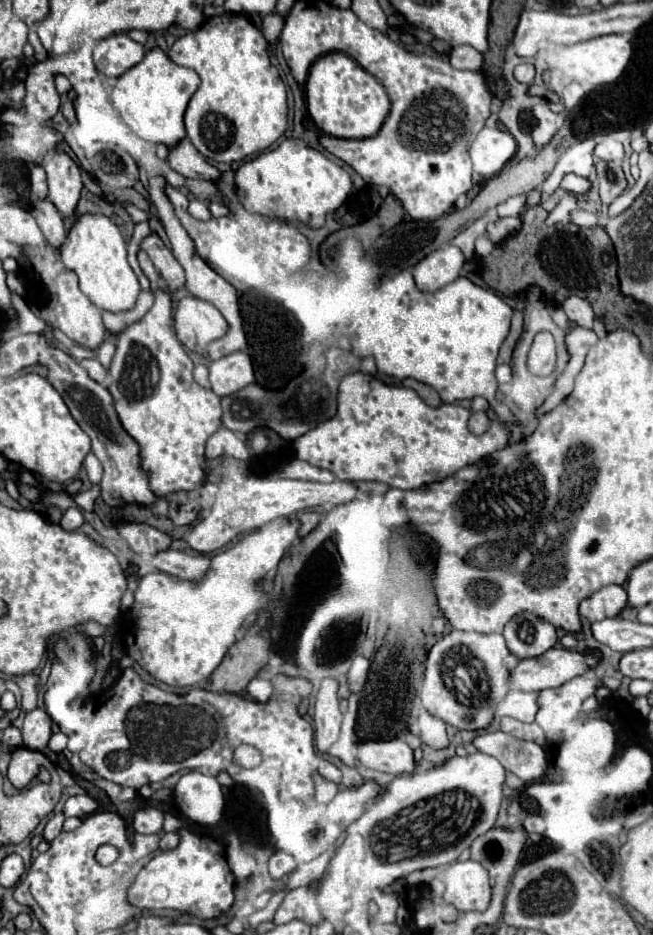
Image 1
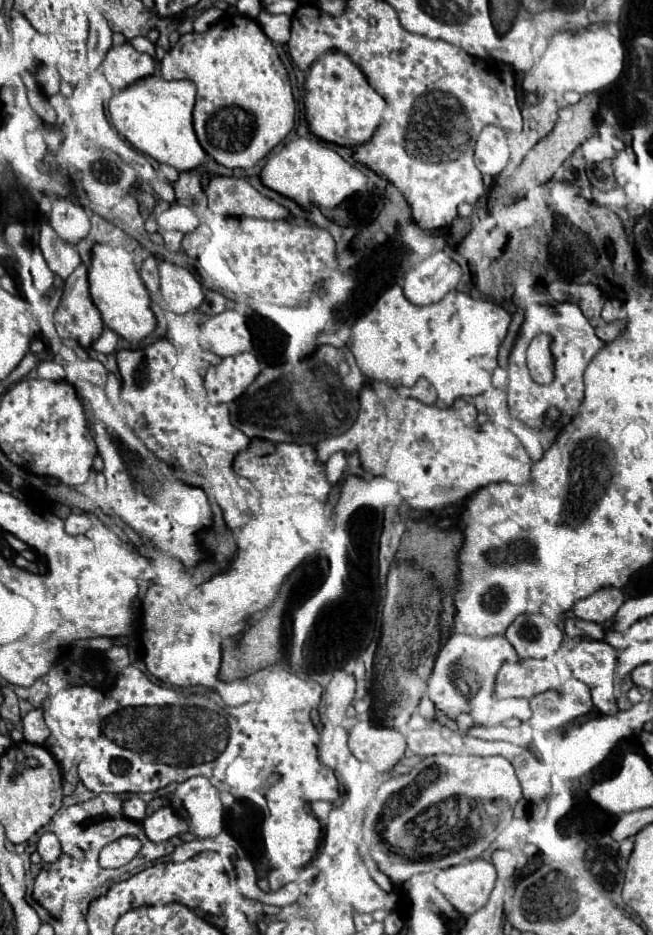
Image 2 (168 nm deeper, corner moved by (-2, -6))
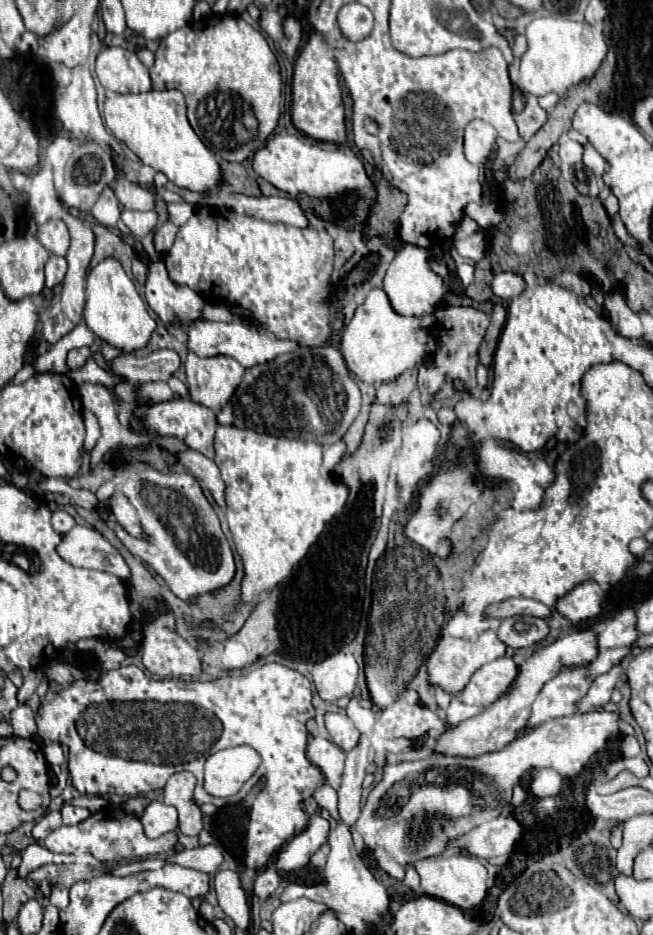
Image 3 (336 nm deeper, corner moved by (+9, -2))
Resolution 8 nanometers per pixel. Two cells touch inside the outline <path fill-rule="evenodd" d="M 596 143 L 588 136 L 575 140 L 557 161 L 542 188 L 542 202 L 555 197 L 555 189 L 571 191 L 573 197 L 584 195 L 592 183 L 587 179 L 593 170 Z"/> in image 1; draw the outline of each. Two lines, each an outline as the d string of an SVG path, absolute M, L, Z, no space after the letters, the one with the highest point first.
M588 136L575 140L557 161L553 172L549 174L542 188L542 202L555 197L555 189L559 191L561 180L567 174L588 178L593 170L593 157L596 143Z
M567 174L565 177L561 180L560 183L560 189L563 191L571 191L569 194L573 197L577 197L580 195L584 195L588 192L590 187L592 186L592 183L585 178L585 177L579 177L579 175L575 174Z

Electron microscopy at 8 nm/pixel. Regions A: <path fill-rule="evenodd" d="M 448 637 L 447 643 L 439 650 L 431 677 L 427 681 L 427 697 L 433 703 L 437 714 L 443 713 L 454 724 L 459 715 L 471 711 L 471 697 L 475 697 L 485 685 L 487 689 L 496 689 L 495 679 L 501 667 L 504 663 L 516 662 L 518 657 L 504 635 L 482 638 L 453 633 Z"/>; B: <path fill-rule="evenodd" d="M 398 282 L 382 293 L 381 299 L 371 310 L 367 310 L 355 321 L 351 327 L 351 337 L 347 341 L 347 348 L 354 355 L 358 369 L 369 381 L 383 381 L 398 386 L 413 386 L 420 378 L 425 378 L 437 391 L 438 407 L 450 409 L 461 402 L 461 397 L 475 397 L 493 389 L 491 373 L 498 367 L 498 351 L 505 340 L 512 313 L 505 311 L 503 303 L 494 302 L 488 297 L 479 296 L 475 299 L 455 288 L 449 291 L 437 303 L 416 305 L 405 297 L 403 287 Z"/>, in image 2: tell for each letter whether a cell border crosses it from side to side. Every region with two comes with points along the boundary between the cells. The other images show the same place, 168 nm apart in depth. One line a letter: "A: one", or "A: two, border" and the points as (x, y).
A: one
B: one

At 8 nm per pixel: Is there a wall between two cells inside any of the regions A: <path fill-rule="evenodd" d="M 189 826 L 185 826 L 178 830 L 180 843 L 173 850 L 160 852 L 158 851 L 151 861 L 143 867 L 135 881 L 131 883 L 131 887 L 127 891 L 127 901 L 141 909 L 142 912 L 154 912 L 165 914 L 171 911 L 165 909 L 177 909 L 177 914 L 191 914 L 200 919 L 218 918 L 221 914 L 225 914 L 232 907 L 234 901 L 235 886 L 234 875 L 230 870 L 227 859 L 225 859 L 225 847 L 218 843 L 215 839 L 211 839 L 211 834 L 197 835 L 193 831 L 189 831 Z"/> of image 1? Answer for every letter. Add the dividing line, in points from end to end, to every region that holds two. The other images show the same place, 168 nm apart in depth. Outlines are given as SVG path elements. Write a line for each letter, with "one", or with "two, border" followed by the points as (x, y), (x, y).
A: one

